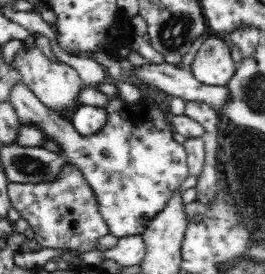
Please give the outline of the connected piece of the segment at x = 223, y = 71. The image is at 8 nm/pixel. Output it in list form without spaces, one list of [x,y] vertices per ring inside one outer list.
[[[207,34],[189,67],[194,77],[209,86],[225,86],[236,71],[230,48],[225,37]]]

